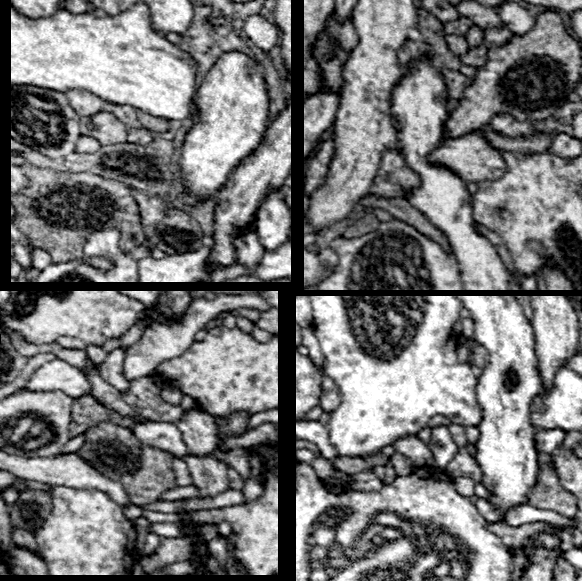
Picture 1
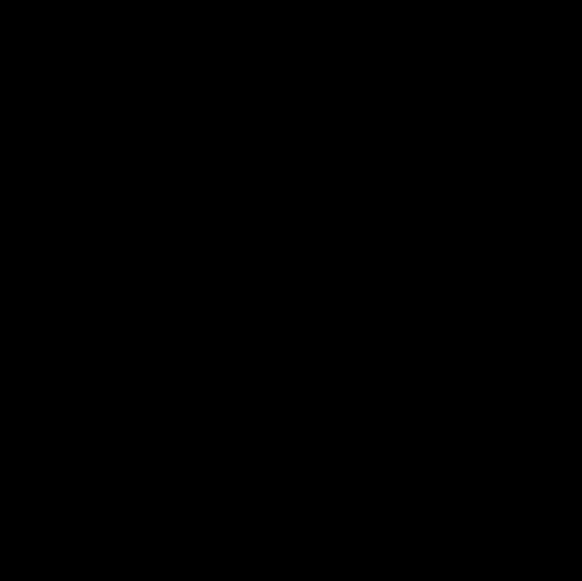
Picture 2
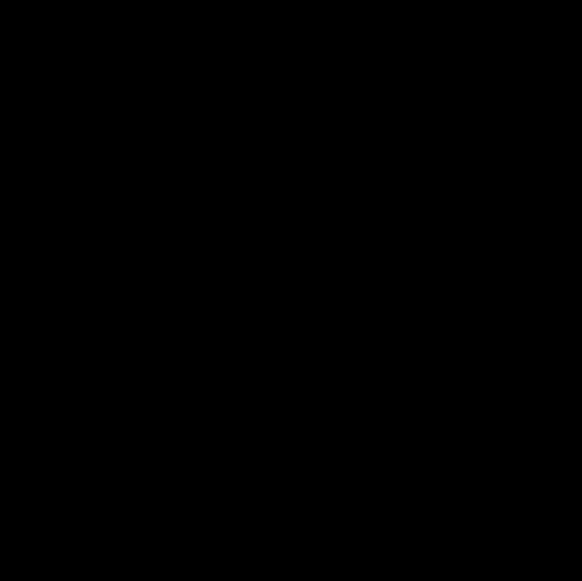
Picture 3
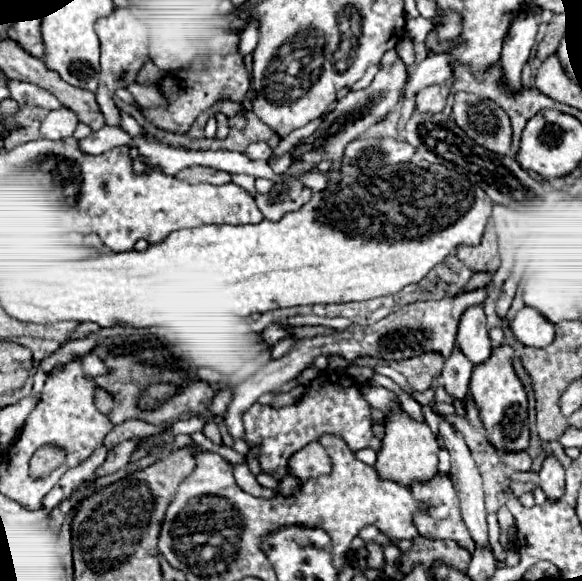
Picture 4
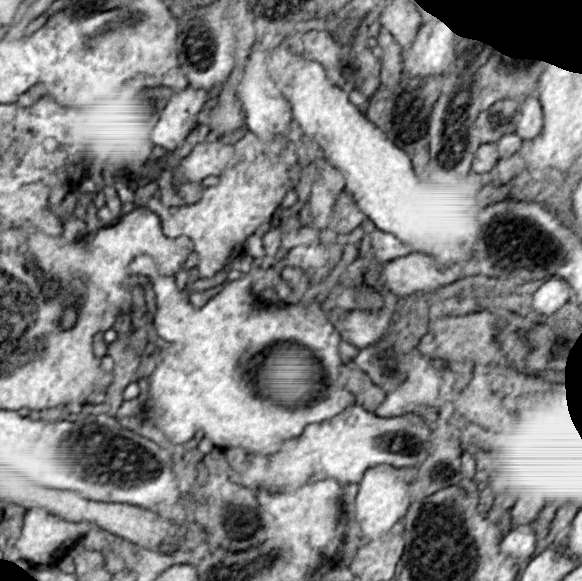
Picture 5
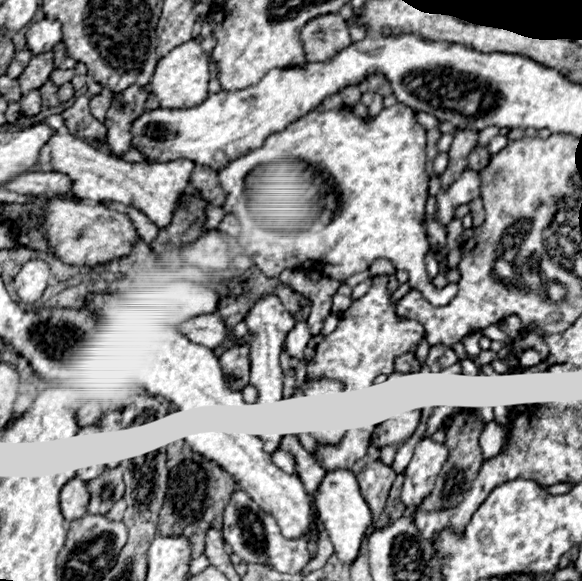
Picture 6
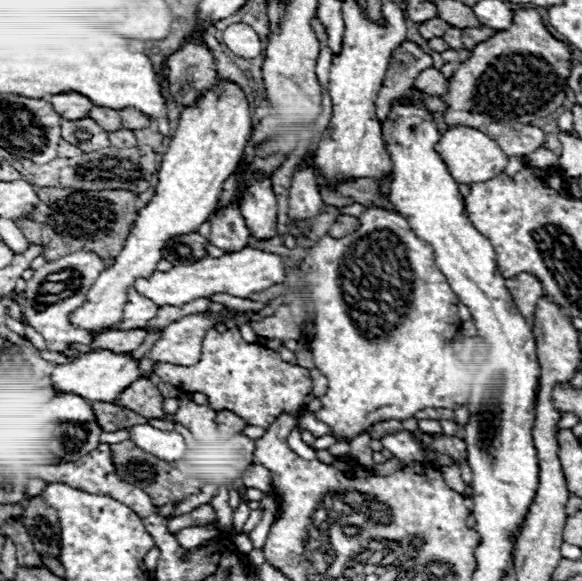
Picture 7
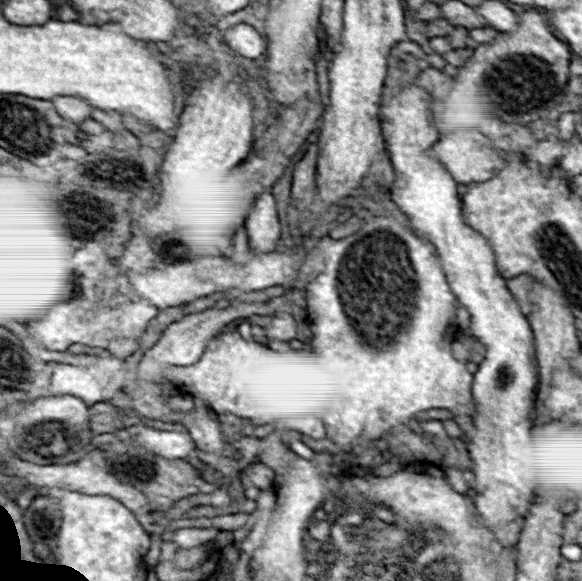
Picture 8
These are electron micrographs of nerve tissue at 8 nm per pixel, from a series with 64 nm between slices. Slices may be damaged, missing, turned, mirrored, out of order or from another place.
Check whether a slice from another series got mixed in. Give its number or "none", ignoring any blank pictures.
4

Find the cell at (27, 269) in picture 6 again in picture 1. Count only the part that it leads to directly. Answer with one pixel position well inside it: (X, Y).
(264, 35)

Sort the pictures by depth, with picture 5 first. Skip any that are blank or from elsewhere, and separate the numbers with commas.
5, 6, 7, 8, 1

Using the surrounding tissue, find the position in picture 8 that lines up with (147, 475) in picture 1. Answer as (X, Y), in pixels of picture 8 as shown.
(160, 482)

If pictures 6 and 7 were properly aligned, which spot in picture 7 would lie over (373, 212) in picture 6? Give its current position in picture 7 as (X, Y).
(369, 363)

